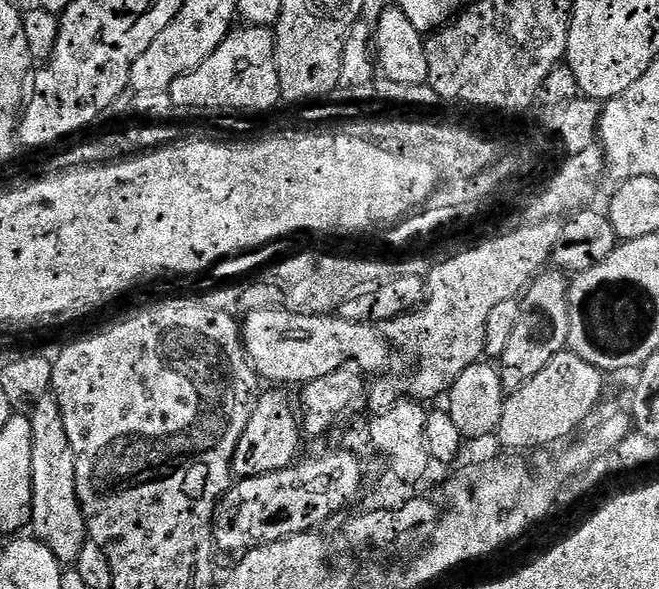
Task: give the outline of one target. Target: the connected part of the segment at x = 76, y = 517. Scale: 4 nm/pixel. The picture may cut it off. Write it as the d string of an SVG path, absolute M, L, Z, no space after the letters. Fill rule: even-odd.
M49 394L43 396L42 399L37 400L35 404L30 408L30 434L32 435L32 441L30 442L30 474L32 475L32 515L30 517L30 529L32 528L31 535L37 540L41 540L49 550L60 559L61 565L71 565L78 556L78 550L82 550L82 546L86 543L86 537L88 535L88 527L84 524L84 515L80 509L80 503L76 497L76 475L74 474L74 454L70 450L70 438L66 438L66 426L64 425L64 415L62 410L58 406L58 402L54 396Z

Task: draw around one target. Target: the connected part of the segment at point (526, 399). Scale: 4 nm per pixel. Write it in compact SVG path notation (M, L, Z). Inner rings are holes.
M570 350L554 354L549 364L534 374L526 386L518 386L518 390L505 395L502 418L495 431L501 446L520 454L523 448L544 448L559 440L567 441L571 432L579 433L585 427L584 419L595 408L604 390L604 380L605 373L586 362L586 358L578 358L578 354Z

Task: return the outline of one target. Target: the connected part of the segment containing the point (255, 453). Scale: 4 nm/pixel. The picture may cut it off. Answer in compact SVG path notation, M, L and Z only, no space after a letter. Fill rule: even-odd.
M268 390L259 393L256 405L252 408L250 422L246 422L246 430L242 430L242 438L238 438L238 446L232 458L233 477L249 480L252 476L261 476L290 468L297 463L302 441L302 424L298 419L294 400L284 390Z

